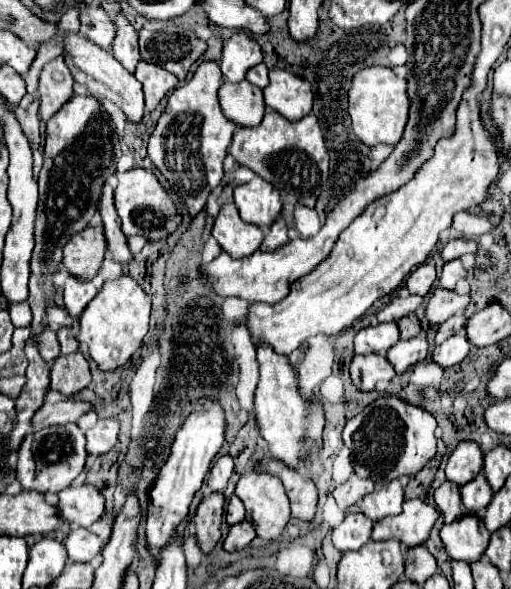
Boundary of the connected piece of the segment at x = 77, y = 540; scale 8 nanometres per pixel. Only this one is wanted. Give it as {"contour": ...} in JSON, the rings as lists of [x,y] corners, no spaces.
{"contour":[[[76,528],[70,530],[70,534],[64,540],[66,550],[68,550],[68,560],[70,562],[90,562],[102,548],[100,536],[86,528]]]}

